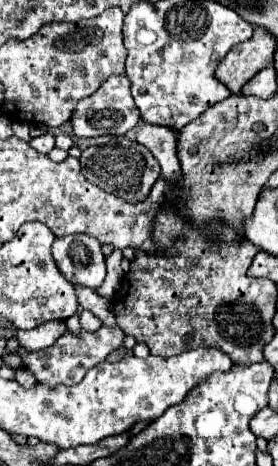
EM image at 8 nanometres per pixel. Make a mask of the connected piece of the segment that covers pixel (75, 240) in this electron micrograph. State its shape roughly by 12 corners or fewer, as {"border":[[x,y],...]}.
{"border":[[87,234],[57,238],[53,258],[71,284],[105,280],[101,244]]}

